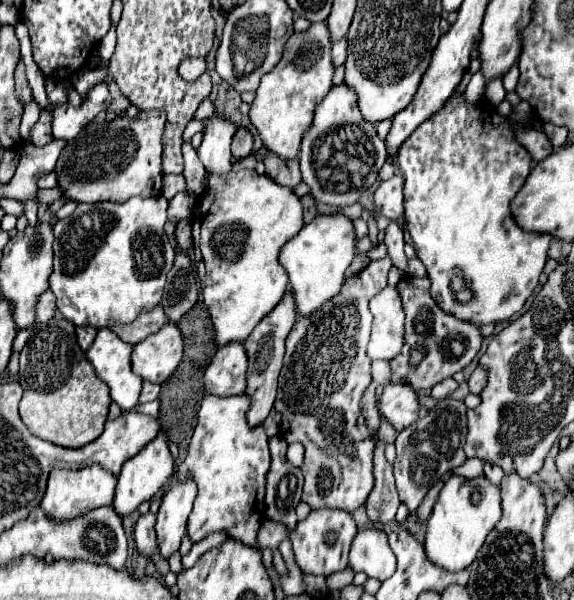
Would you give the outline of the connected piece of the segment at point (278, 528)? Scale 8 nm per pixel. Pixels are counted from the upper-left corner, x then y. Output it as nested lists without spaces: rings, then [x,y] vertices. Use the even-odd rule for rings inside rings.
[[[267,521],[261,525],[261,531],[259,531],[259,547],[261,549],[277,549],[279,543],[287,537],[287,529],[285,525],[281,523],[273,523],[273,521]]]

